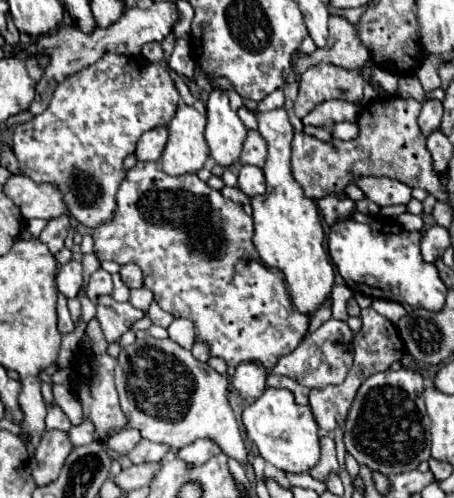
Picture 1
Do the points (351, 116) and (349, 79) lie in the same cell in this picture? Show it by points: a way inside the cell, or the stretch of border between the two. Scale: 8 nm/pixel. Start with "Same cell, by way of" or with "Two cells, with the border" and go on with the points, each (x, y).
Two cells, with the border (302, 119), (311, 110), (314, 110), (319, 104), (327, 100), (349, 101), (351, 104), (360, 105)

